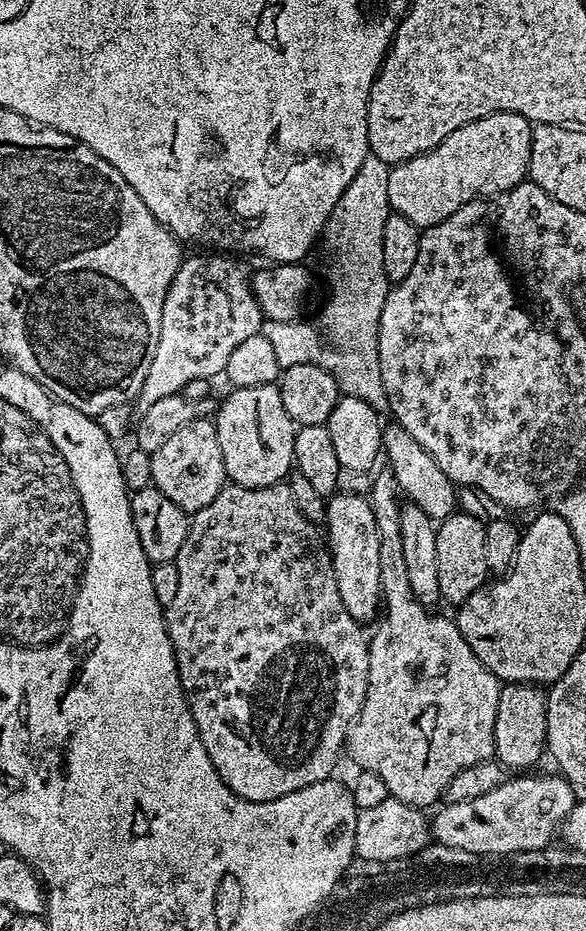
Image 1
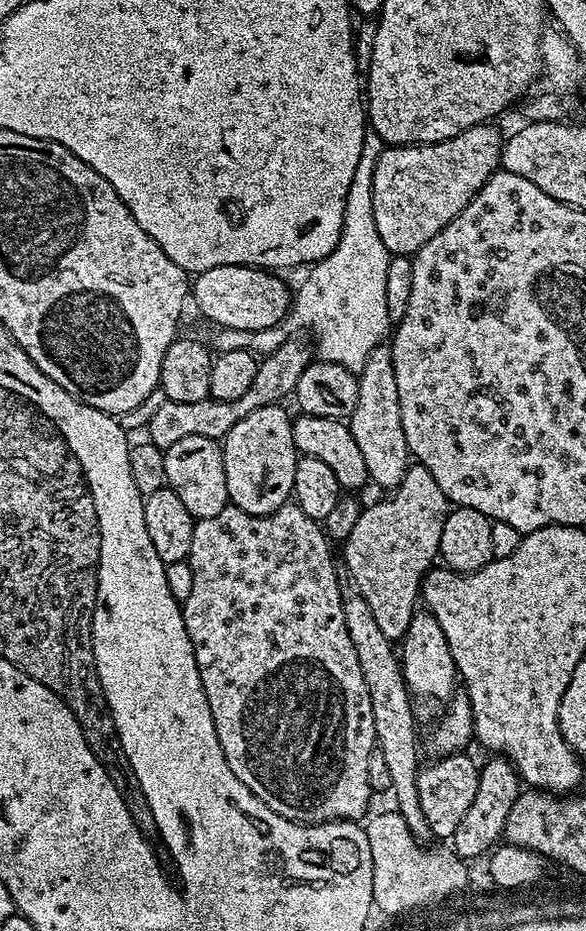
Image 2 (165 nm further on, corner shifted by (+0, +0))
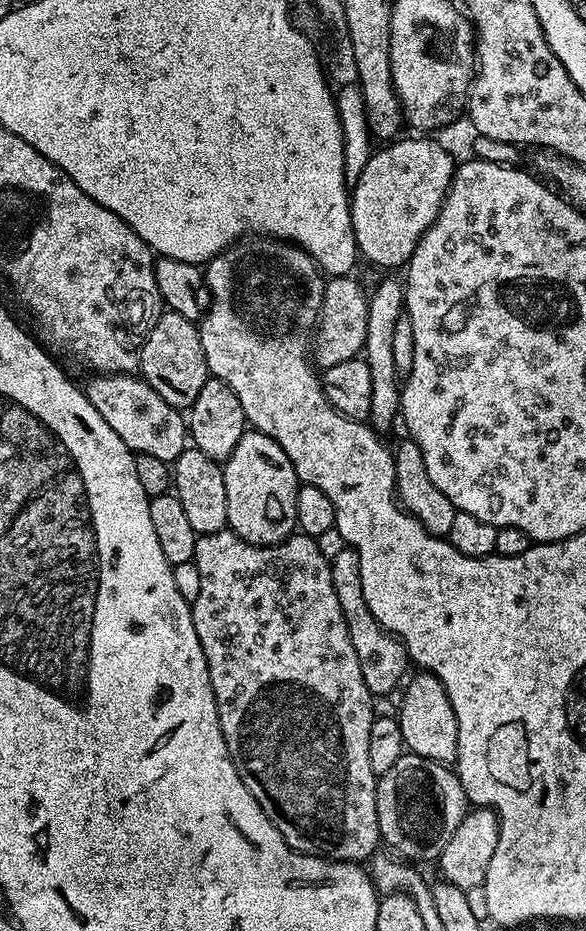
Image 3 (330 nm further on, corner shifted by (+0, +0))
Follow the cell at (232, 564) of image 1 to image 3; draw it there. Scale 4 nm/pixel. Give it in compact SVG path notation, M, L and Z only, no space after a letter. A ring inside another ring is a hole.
M231 530L197 535L194 562L198 566L198 574L202 574L202 590L198 590L198 598L190 605L194 630L208 663L220 729L246 790L254 794L266 818L270 818L278 834L286 838L286 842L295 852L319 854L326 860L371 861L377 855L379 848L376 847L381 847L382 844L376 805L378 777L370 766L370 726L374 719L374 697L362 678L362 666L358 666L358 654L354 654L354 642L350 642L346 618L342 614L342 606L338 606L338 594L332 581L332 565L322 554L316 537L293 534L281 544L259 548L257 544L246 542Z

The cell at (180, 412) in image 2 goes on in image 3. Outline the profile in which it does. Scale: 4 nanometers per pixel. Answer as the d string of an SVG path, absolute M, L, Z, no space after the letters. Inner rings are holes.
M334 276L324 287L318 327L314 333L314 360L321 369L350 362L363 353L368 326L369 293L352 276Z

